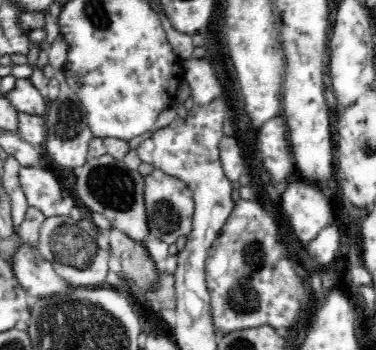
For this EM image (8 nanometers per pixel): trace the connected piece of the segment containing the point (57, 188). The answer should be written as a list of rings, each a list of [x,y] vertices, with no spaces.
[[[20,165],[18,178],[30,206],[37,206],[46,217],[70,216],[74,199],[49,165],[44,168]]]

